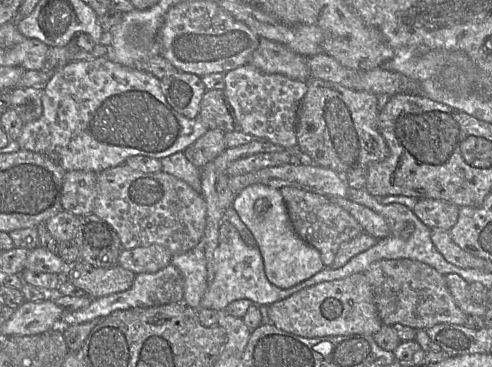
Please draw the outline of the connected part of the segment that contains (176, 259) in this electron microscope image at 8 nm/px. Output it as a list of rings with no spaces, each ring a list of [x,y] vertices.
[[[204,236],[190,251],[172,255],[171,263],[183,276],[183,302],[193,309],[202,309],[200,302],[208,287]]]

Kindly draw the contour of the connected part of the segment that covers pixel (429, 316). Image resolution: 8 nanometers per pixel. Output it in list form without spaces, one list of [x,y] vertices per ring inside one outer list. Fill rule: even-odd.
[[[405,258],[379,260],[363,274],[372,288],[379,318],[385,326],[404,325],[418,330],[441,323],[466,323],[467,315],[455,303],[445,275],[423,262]]]

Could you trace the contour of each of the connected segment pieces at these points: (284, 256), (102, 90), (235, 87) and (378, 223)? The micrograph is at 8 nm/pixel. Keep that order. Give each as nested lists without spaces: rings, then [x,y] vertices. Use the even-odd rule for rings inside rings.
[[[263,184],[250,185],[234,197],[231,208],[252,233],[263,259],[266,278],[274,286],[280,289],[291,288],[326,268],[321,260],[319,251],[303,241],[294,231],[280,189]]]
[[[107,57],[69,62],[48,78],[41,103],[41,116],[23,124],[19,148],[50,158],[66,172],[99,173],[133,156],[161,160],[183,152],[209,130],[199,117],[188,119],[168,104],[159,79]]]
[[[250,64],[225,73],[224,81],[224,92],[241,132],[271,141],[286,150],[296,149],[298,108],[308,91],[307,81],[292,80],[281,74],[265,74]]]
[[[327,196],[335,204],[349,212],[362,226],[365,233],[377,239],[390,236],[390,227],[381,215],[371,209],[355,203],[348,198]]]

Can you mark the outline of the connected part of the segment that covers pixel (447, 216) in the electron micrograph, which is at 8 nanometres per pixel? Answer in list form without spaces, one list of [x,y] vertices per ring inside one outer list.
[[[422,199],[412,211],[430,229],[449,231],[457,222],[459,210],[460,207],[447,201]]]

